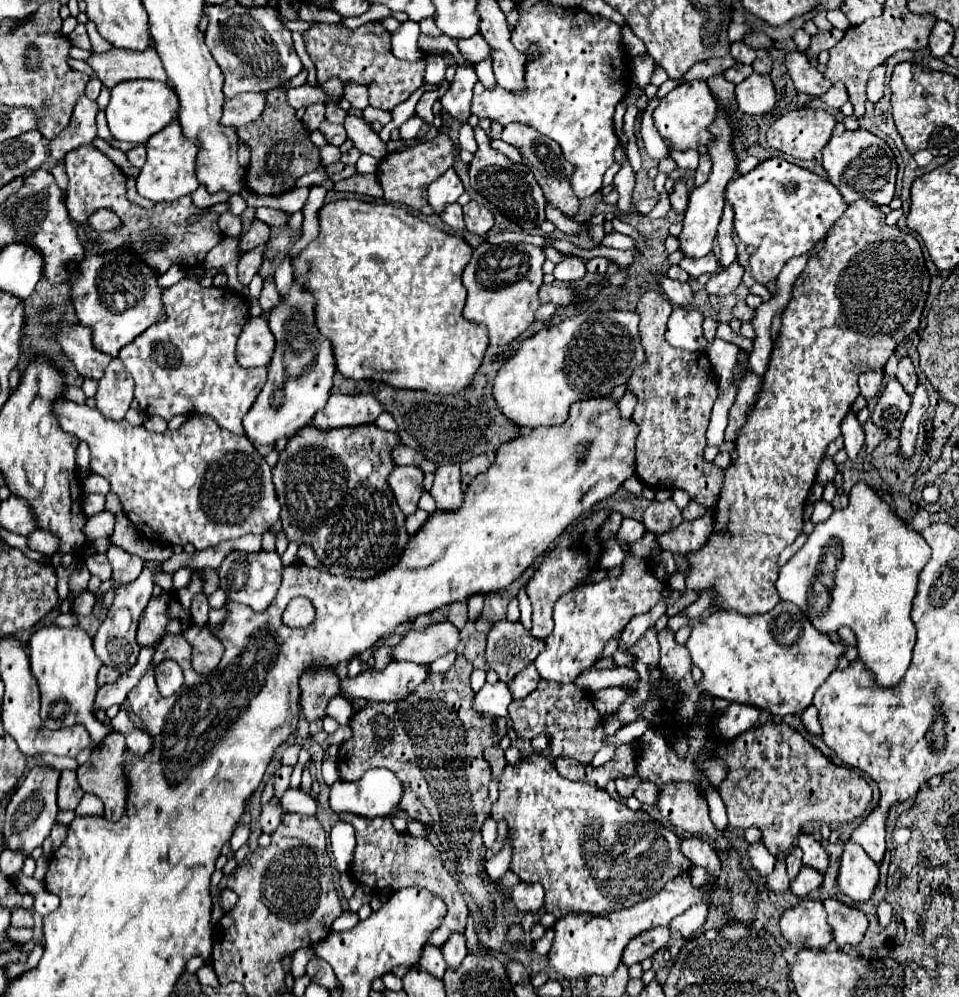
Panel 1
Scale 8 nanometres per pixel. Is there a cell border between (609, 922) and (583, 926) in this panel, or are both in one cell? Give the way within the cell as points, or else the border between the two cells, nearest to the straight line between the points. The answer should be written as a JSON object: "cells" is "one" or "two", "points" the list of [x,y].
{"cells":"one","points":[[593,925]]}

